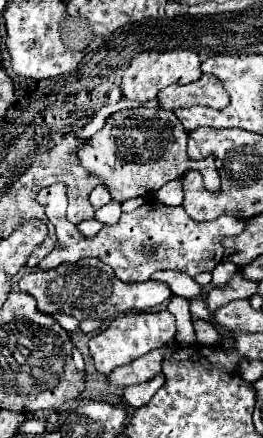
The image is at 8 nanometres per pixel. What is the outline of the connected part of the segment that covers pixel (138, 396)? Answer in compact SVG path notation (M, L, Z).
M162 374L150 382L144 382L144 384L135 384L131 386L126 386L124 392L122 392L122 404L128 406L128 408L139 408L148 404L152 394L162 386L164 378Z

